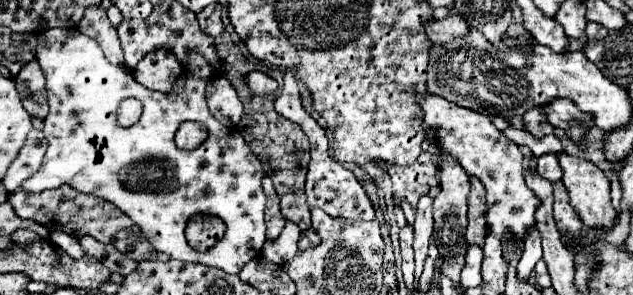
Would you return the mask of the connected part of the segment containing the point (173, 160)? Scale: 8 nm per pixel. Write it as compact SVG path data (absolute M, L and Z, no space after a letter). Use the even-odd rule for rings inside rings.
M49 29L41 33L37 45L37 61L47 79L47 95L49 95L49 115L45 117L43 133L49 141L45 159L41 169L27 179L21 187L29 193L39 193L59 185L71 185L79 193L89 193L113 203L127 217L131 217L149 243L179 261L203 263L209 267L219 267L225 273L239 273L245 263L261 253L265 243L265 193L261 187L261 179L265 177L261 161L253 155L243 135L233 129L221 125L209 111L205 103L205 85L211 79L211 67L207 59L197 53L187 53L187 63L183 73L175 79L173 89L169 93L159 93L145 89L139 85L125 65L111 65L97 41L79 33L77 29ZM135 97L143 103L143 115L133 127L119 127L115 123L115 111L121 99ZM183 121L199 121L209 129L207 141L195 151L179 151L175 147L175 133ZM193 215L215 215L225 225L227 231L209 251L199 253L189 247L185 239L185 225Z

